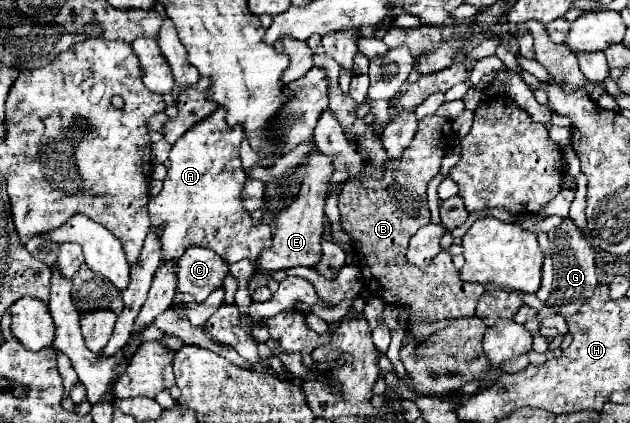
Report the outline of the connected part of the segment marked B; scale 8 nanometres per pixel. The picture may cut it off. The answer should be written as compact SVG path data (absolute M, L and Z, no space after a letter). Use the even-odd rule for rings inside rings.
M424 116L418 122L418 130L402 158L394 164L386 164L384 170L366 166L364 174L360 180L350 178L344 182L342 192L338 194L338 208L342 216L342 228L352 236L358 260L360 260L360 270L366 280L368 290L384 298L388 304L400 304L410 310L410 322L414 320L438 320L438 318L462 318L462 316L474 316L476 304L480 296L484 294L484 286L480 284L466 284L460 280L458 270L454 268L452 256L447 252L440 252L430 263L425 271L418 270L406 262L406 248L410 238L426 224L430 224L430 210L426 202L426 186L428 182L438 174L440 162L446 154L444 148L448 148L454 142L456 134L452 130L452 120L446 120L442 116Z

